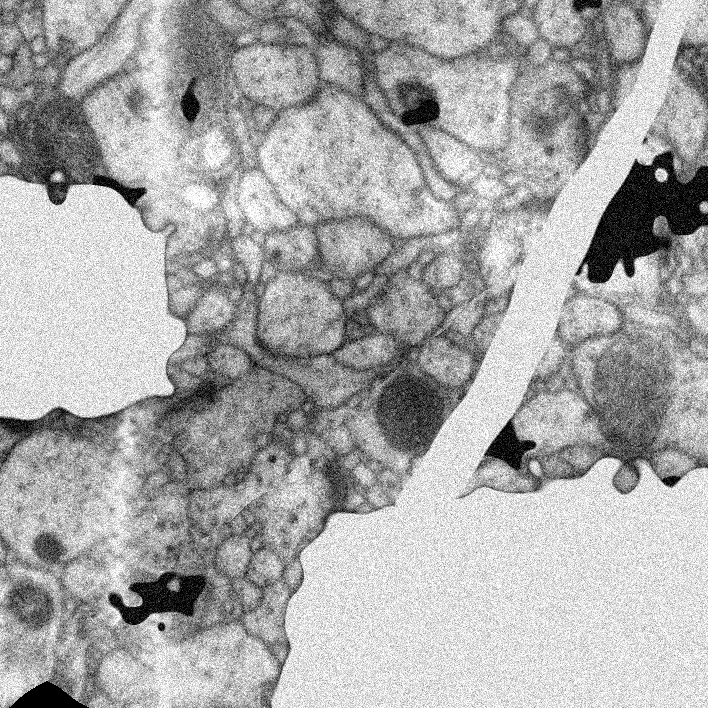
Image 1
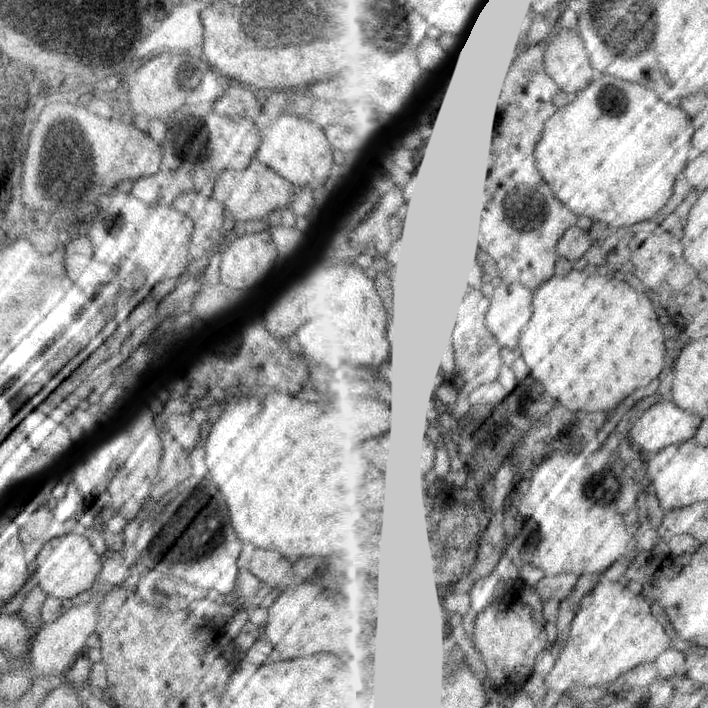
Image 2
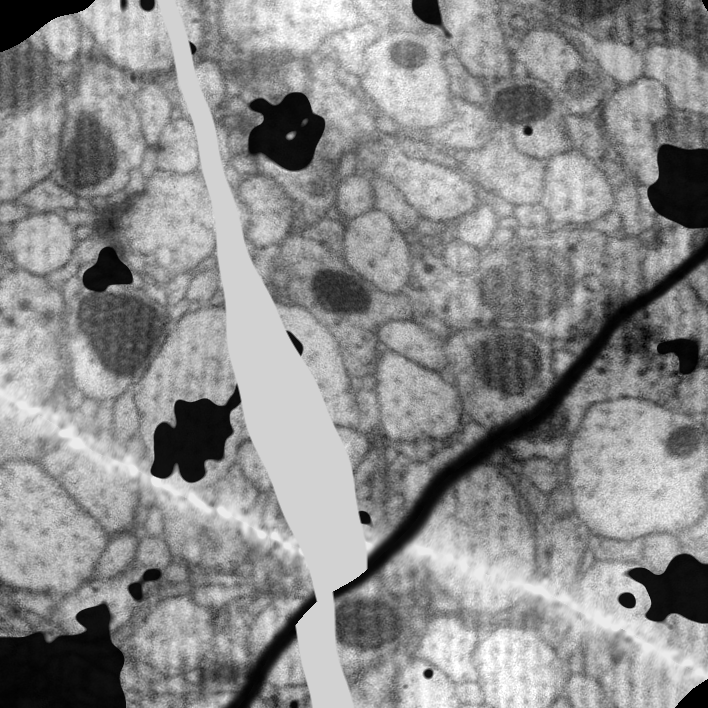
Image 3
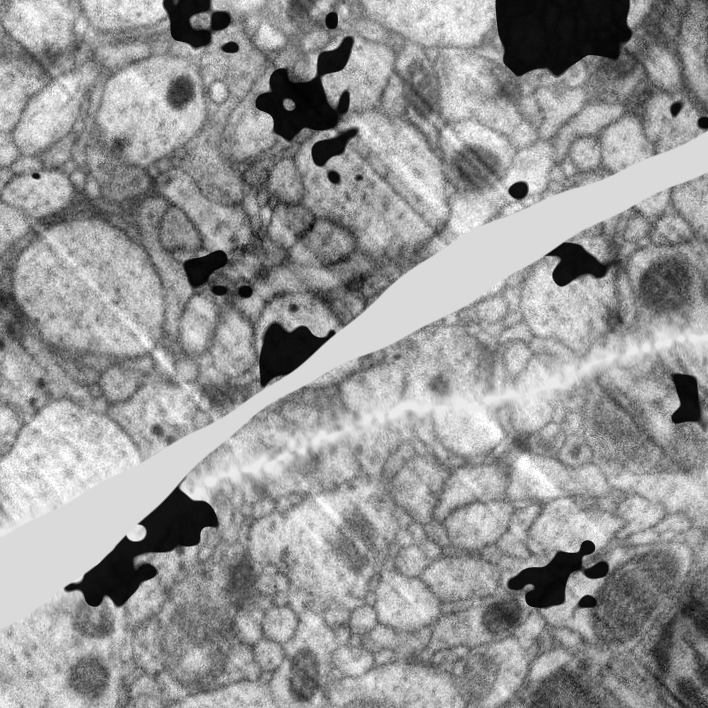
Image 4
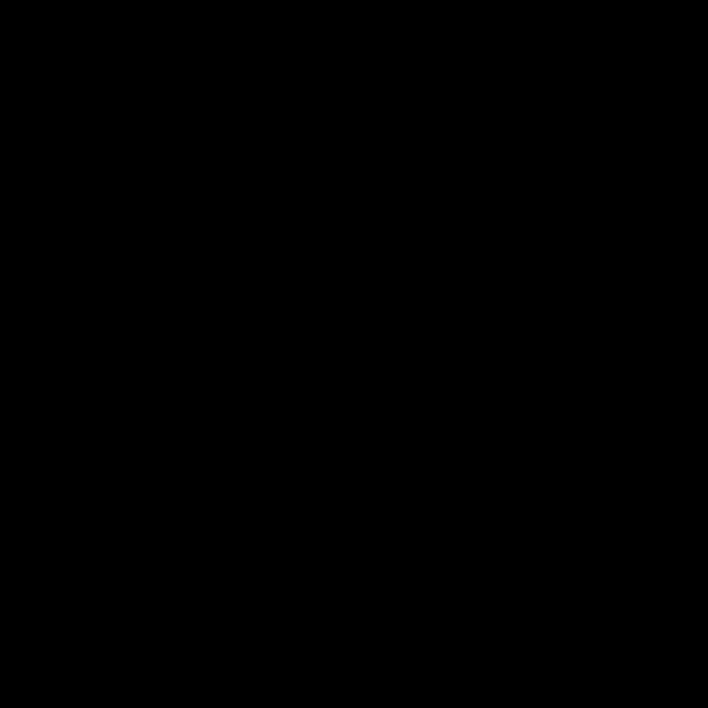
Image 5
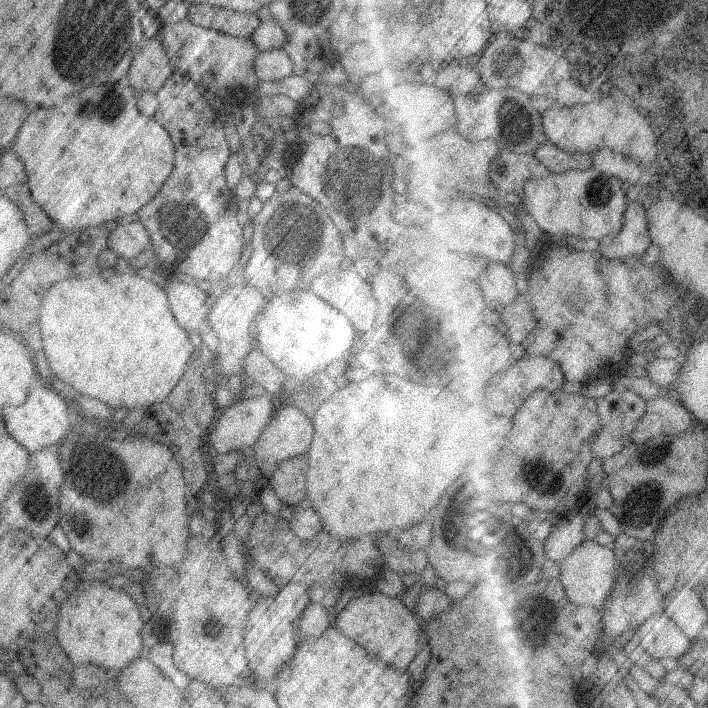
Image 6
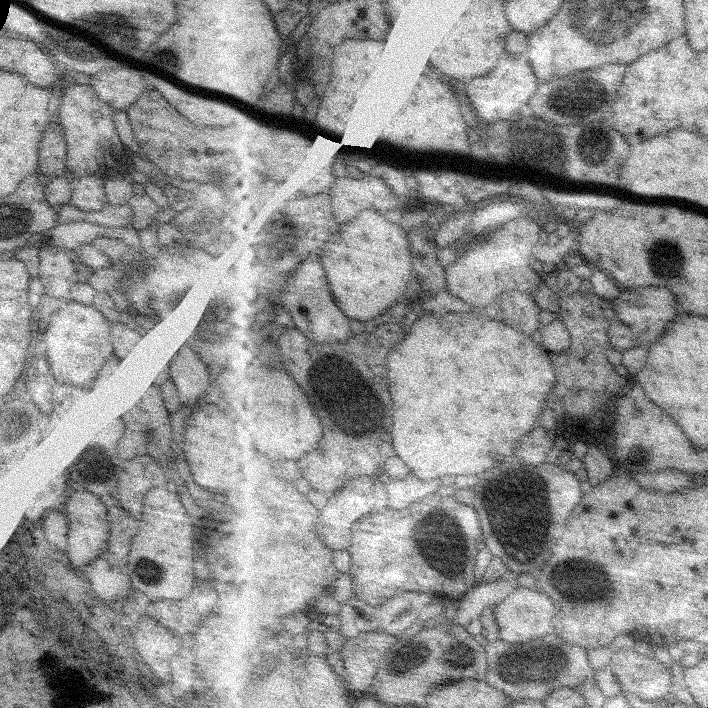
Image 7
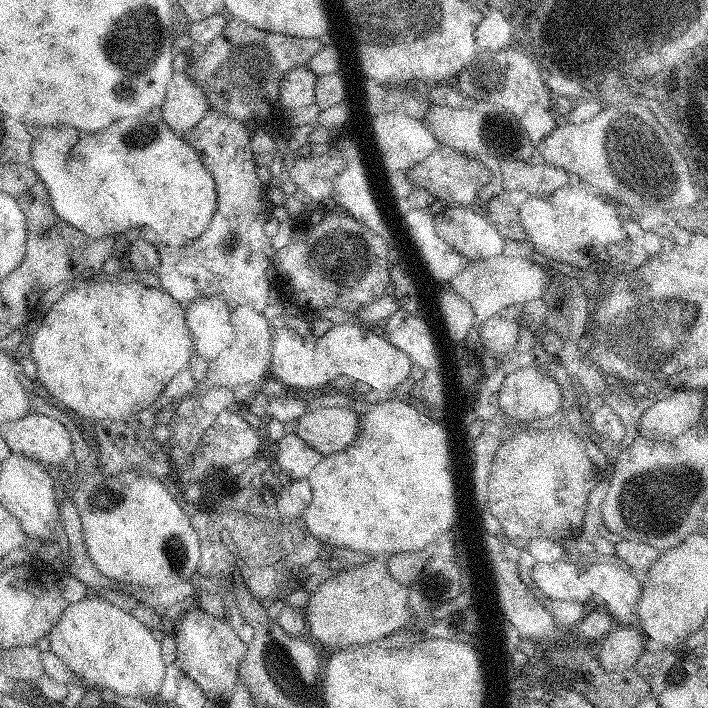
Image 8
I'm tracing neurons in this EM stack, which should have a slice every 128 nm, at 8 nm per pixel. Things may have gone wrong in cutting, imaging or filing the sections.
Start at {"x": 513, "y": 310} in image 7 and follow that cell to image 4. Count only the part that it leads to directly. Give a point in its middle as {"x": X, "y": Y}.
{"x": 287, "y": 222}

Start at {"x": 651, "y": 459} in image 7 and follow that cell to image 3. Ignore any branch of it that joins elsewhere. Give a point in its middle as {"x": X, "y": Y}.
{"x": 111, "y": 493}

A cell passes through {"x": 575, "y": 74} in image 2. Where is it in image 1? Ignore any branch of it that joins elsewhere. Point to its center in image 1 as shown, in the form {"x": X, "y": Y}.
{"x": 83, "y": 578}

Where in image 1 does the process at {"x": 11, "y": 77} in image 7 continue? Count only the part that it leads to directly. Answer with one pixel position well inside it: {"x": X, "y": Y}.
{"x": 221, "y": 666}

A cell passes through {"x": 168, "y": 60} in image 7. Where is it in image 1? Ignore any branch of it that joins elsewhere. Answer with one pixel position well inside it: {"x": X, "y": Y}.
{"x": 56, "y": 491}

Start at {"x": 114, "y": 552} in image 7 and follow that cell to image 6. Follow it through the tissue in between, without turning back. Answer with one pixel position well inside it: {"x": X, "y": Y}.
{"x": 556, "y": 161}

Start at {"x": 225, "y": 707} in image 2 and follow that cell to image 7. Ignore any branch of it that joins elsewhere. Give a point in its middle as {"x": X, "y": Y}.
{"x": 702, "y": 372}

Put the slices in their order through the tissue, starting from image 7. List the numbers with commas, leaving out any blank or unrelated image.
7, 6, 3, 2, 8, 4, 1

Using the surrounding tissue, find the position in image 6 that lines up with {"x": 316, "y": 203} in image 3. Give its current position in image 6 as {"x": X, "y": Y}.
{"x": 516, "y": 338}

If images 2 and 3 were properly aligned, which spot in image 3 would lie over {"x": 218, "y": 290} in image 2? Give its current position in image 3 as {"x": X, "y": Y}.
{"x": 391, "y": 168}

